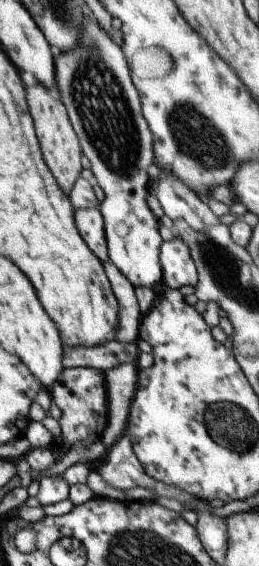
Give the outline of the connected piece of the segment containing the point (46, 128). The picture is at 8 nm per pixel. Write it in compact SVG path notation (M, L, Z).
M37 80L34 85L26 87L26 99L28 99L30 115L36 123L36 135L40 139L40 149L42 149L42 155L44 155L44 163L50 167L50 171L56 177L58 185L69 197L75 179L80 177L80 171L83 169L80 164L83 149L78 135L76 135L73 125L70 123L63 100L58 97L54 89L48 89Z

